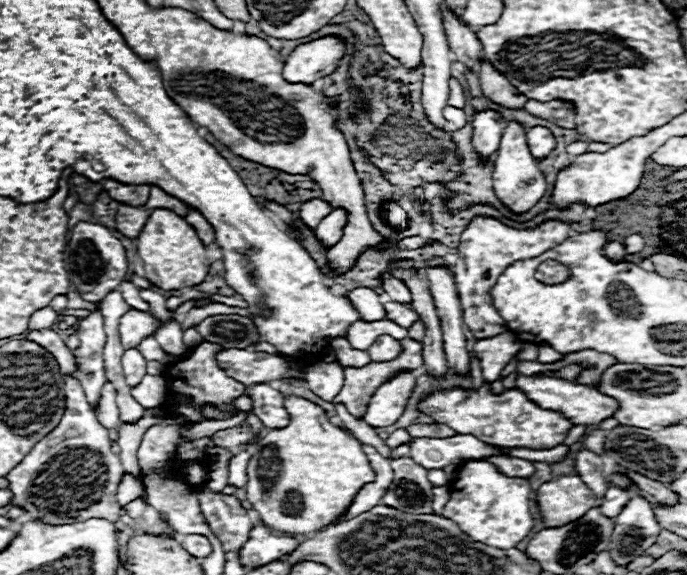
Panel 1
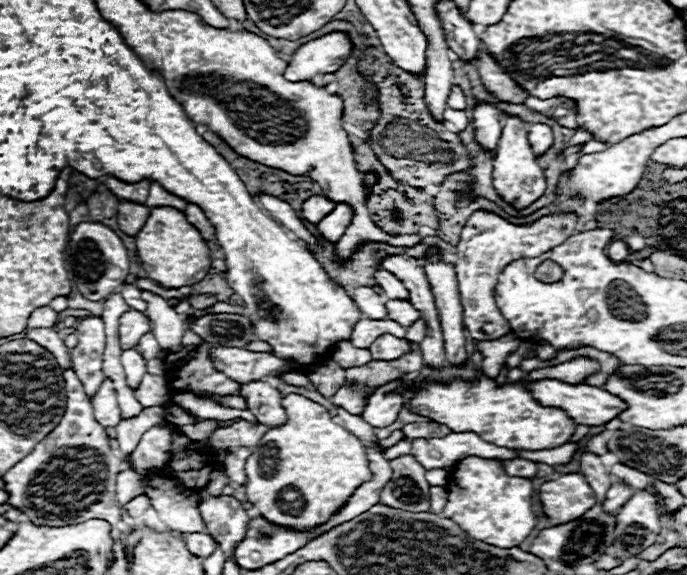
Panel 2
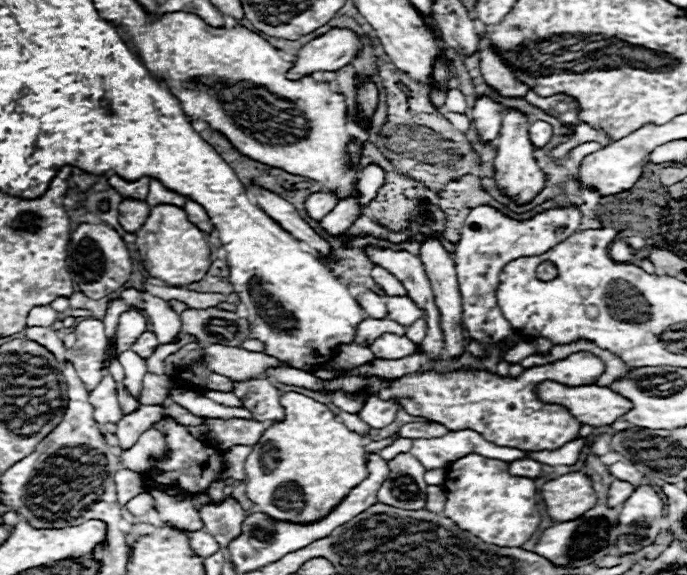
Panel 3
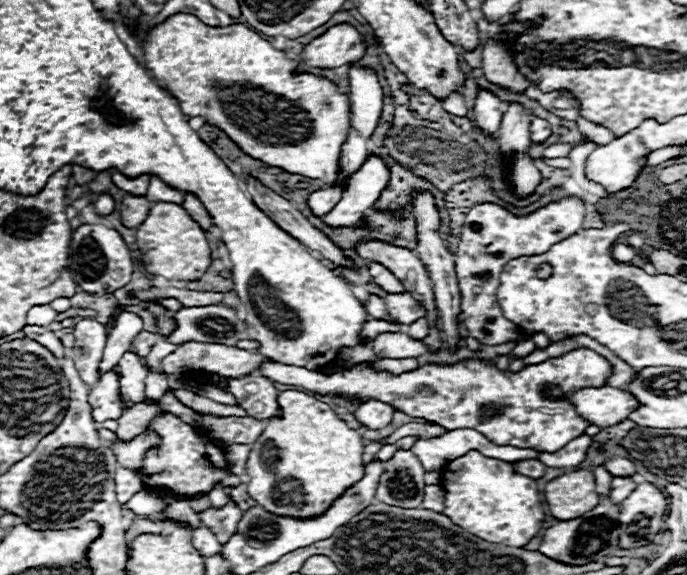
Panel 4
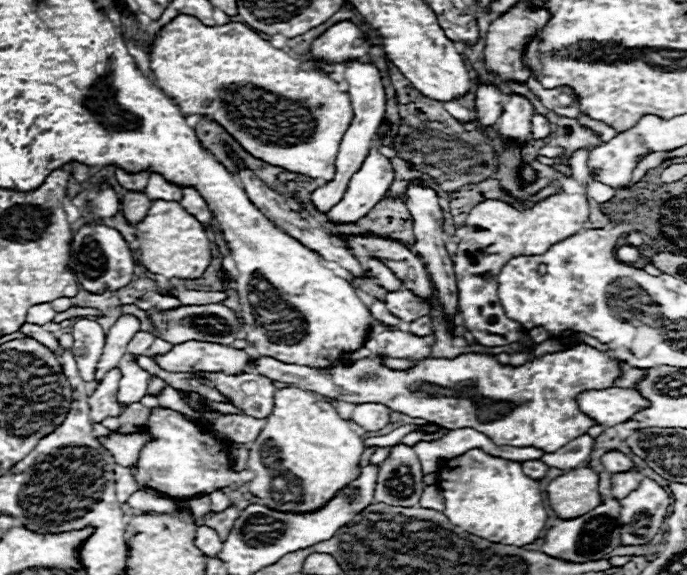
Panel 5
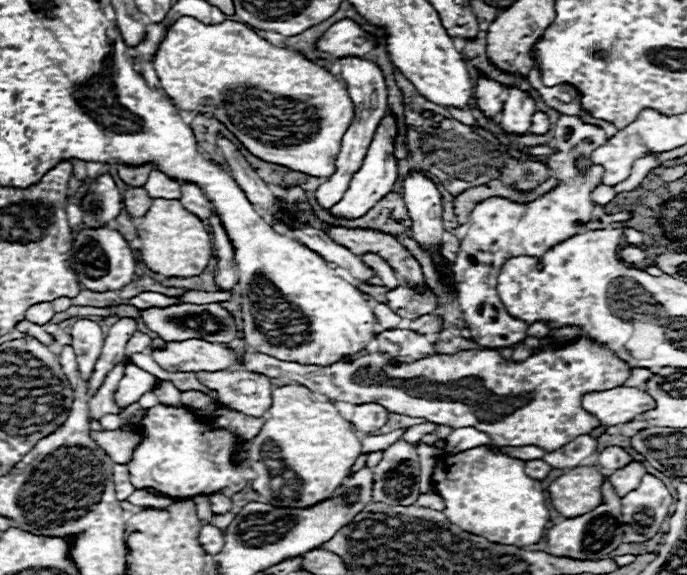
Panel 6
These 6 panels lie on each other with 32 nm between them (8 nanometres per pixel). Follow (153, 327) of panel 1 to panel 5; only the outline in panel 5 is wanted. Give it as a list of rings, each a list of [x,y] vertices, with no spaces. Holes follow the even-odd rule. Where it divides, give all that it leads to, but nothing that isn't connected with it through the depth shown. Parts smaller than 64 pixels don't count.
[[[122,314],[116,324],[108,330],[106,334],[106,344],[104,344],[104,352],[102,352],[102,358],[98,362],[98,368],[96,368],[96,382],[102,380],[102,376],[116,368],[122,354],[126,354],[126,346],[128,342],[134,338],[134,334],[140,332],[140,320],[132,314]]]

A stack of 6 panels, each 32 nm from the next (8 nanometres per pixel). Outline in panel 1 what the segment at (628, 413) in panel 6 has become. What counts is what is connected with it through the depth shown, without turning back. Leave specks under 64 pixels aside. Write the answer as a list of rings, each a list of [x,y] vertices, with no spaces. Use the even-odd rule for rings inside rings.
[[[520,374],[516,378],[516,388],[526,392],[526,396],[530,396],[530,400],[534,400],[534,404],[538,404],[540,408],[550,408],[554,412],[562,412],[562,416],[572,420],[572,424],[584,424],[584,426],[600,424],[604,418],[610,418],[614,414],[614,410],[618,408],[614,398],[600,394],[596,388],[574,384],[574,382],[568,382],[568,380],[562,380],[562,378],[522,376]]]

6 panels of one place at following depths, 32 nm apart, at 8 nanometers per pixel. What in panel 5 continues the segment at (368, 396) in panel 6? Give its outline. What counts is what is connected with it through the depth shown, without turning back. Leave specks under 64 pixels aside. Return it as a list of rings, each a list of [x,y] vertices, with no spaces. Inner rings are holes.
[[[578,344],[558,354],[548,354],[540,360],[526,362],[520,368],[500,366],[494,356],[466,354],[456,360],[422,360],[410,370],[394,372],[384,368],[382,356],[358,360],[354,364],[334,364],[330,368],[308,368],[284,364],[262,356],[254,372],[318,392],[320,396],[344,400],[352,404],[382,402],[394,412],[412,418],[424,418],[444,428],[478,428],[486,432],[494,444],[502,446],[534,446],[544,452],[556,452],[570,440],[586,434],[596,422],[578,410],[576,396],[590,388],[610,388],[618,376],[618,364],[608,356]]]

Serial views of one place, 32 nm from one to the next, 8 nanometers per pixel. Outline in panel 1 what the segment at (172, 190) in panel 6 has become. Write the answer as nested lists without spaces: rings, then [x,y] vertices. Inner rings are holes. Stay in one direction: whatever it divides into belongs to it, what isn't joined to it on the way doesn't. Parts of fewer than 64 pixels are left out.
[[[150,188],[150,198],[146,202],[146,208],[148,210],[154,210],[154,208],[170,208],[174,212],[178,212],[178,216],[186,216],[186,204],[182,204],[178,198],[174,196],[168,196],[166,192],[162,192],[160,188]]]

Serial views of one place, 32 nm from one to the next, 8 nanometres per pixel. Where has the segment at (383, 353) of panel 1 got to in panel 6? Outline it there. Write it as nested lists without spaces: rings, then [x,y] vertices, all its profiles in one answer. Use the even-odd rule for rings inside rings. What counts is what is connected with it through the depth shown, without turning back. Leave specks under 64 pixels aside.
[[[384,330],[376,336],[378,352],[386,352],[392,358],[422,358],[434,354],[434,342],[428,342],[424,334],[412,330]]]

